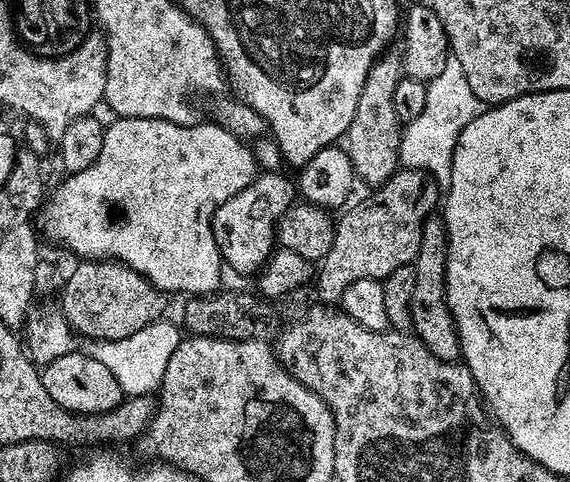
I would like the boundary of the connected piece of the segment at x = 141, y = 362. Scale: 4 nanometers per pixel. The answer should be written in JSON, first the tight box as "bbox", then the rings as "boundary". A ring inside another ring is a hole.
{"bbox":[51,311,183,397],"boundary":[[[62,311],[57,315],[57,343],[51,348],[51,355],[60,358],[69,353],[83,353],[97,360],[112,371],[118,385],[122,387],[126,396],[140,397],[154,394],[161,386],[165,375],[165,368],[169,365],[169,359],[183,339],[178,329],[168,319],[160,319],[143,327],[134,335],[126,339],[103,341],[89,340],[80,337],[71,328]]]}

